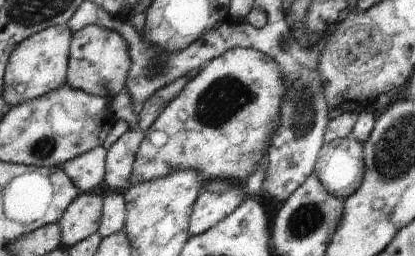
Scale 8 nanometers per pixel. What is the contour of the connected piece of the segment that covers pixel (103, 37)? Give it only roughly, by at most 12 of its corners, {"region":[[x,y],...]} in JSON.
{"region":[[115,30],[72,33],[67,84],[112,98],[131,57]]}

